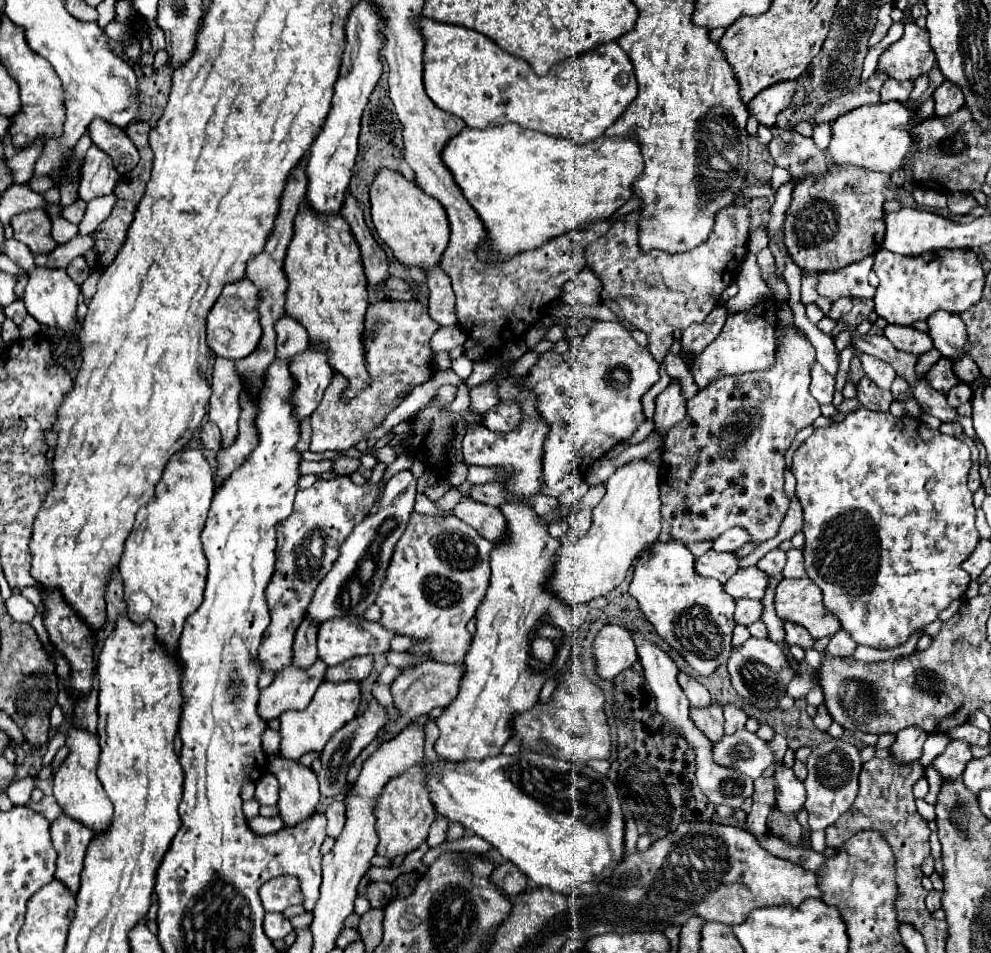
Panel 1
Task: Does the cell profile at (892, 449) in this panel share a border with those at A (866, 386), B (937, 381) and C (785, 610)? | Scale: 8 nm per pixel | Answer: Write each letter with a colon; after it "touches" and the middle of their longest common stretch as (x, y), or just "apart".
A: touches (871, 409)
B: apart
C: touches (822, 600)

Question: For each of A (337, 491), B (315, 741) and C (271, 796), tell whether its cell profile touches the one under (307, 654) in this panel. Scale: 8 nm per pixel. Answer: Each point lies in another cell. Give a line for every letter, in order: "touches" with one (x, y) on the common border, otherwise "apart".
A: touches (294, 638)
B: apart
C: apart

